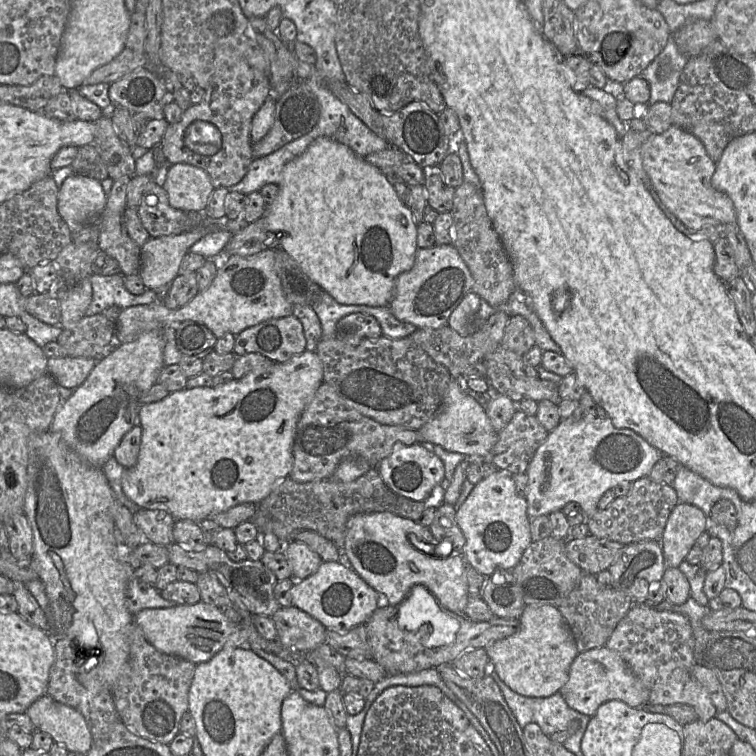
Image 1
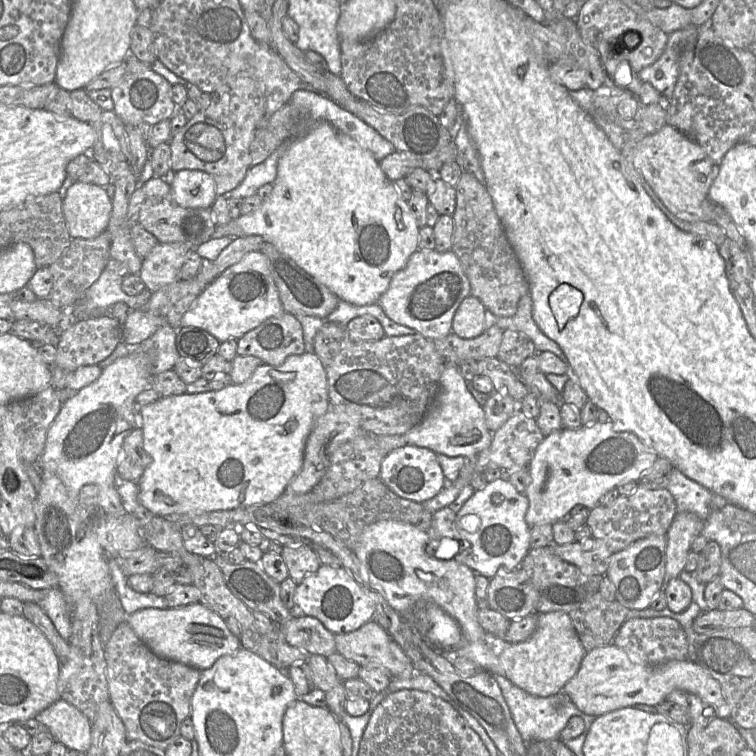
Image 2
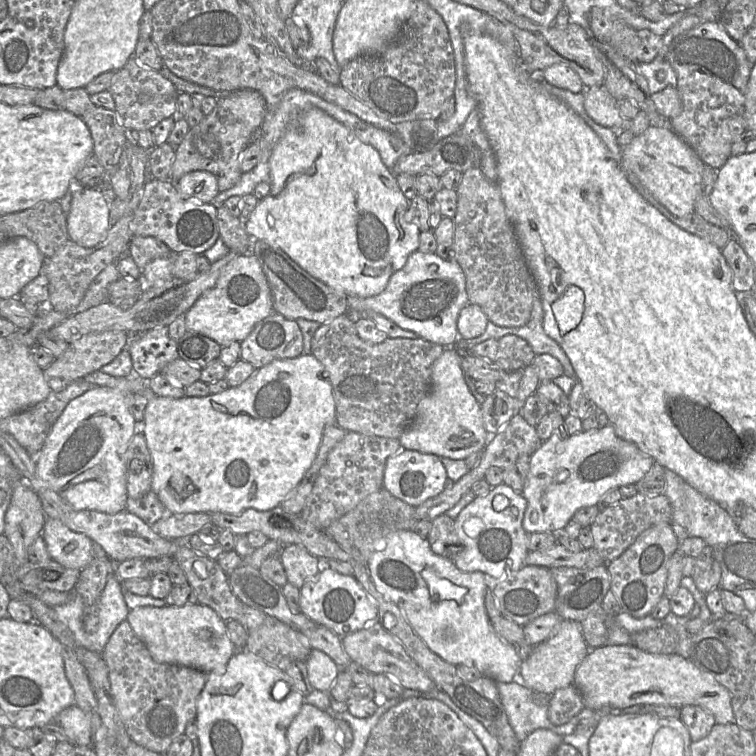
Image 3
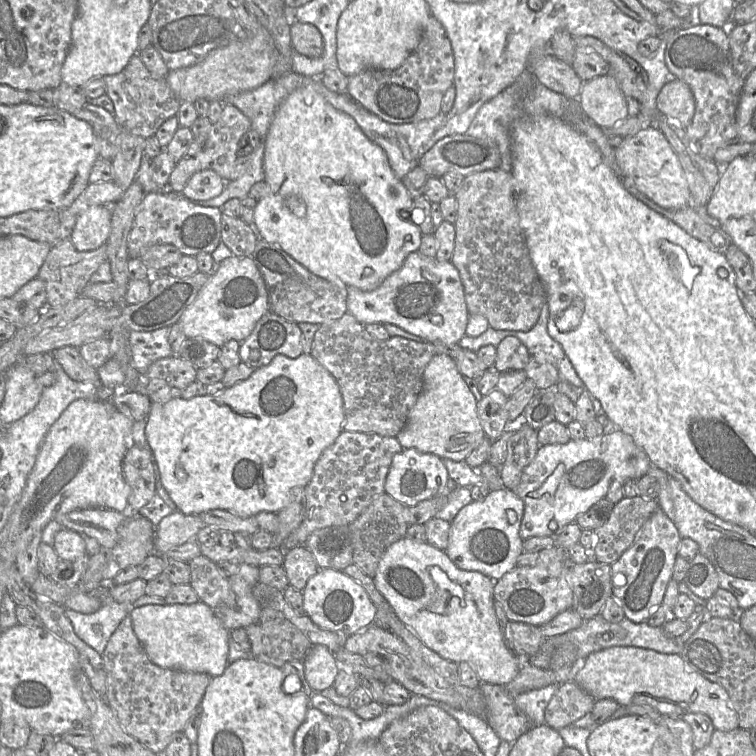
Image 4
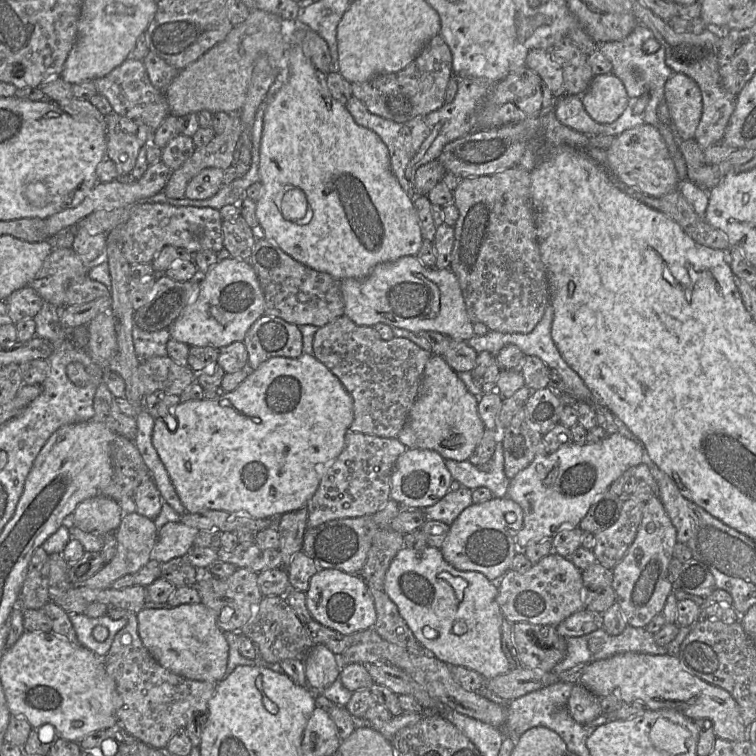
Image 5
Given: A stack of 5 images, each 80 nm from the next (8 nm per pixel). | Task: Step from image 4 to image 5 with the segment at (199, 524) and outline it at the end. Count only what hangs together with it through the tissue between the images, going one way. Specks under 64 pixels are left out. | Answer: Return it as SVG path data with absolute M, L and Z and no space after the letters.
M181 521L166 523L158 530L150 560L165 563L175 557L185 556L194 546L198 531Z

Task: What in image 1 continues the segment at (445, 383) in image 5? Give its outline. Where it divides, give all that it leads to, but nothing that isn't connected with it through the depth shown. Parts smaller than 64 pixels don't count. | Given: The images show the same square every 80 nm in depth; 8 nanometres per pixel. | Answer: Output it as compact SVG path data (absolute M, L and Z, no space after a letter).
M453 379L449 383L435 415L417 430L417 443L439 445L466 457L488 455L497 440L498 432L493 428L486 410L468 395L462 379Z

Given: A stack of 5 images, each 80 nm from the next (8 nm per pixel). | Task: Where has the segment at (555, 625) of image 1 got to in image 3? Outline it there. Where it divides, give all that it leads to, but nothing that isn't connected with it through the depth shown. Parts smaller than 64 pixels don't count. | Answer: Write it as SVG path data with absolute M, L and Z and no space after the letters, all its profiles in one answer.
M561 619L555 632L547 640L534 646L530 654L522 660L518 678L533 692L551 696L557 689L573 683L575 671L589 651L580 623Z

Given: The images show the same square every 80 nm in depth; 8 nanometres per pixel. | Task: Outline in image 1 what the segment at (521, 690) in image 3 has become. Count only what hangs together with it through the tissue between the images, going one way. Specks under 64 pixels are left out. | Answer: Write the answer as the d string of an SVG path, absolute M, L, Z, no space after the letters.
M489 669L489 675L495 680L501 693L513 712L519 726L536 723L546 736L566 730L572 720L578 720L581 728L586 728L591 717L568 706L561 693L548 697L527 697L514 692L498 674Z

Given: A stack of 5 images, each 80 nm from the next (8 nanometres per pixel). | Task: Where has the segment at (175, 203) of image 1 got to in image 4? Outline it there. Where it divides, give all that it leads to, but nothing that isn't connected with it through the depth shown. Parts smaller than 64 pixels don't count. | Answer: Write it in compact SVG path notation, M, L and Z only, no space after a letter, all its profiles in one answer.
M202 170L193 174L182 194L193 202L207 201L219 196L226 182L213 170Z

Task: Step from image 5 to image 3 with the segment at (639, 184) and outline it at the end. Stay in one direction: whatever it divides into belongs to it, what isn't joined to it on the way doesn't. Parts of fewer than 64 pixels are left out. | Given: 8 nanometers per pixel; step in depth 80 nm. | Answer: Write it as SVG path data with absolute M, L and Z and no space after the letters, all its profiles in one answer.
M650 125L622 147L622 169L634 173L655 199L676 217L685 217L695 212L695 201L705 165L671 127Z

